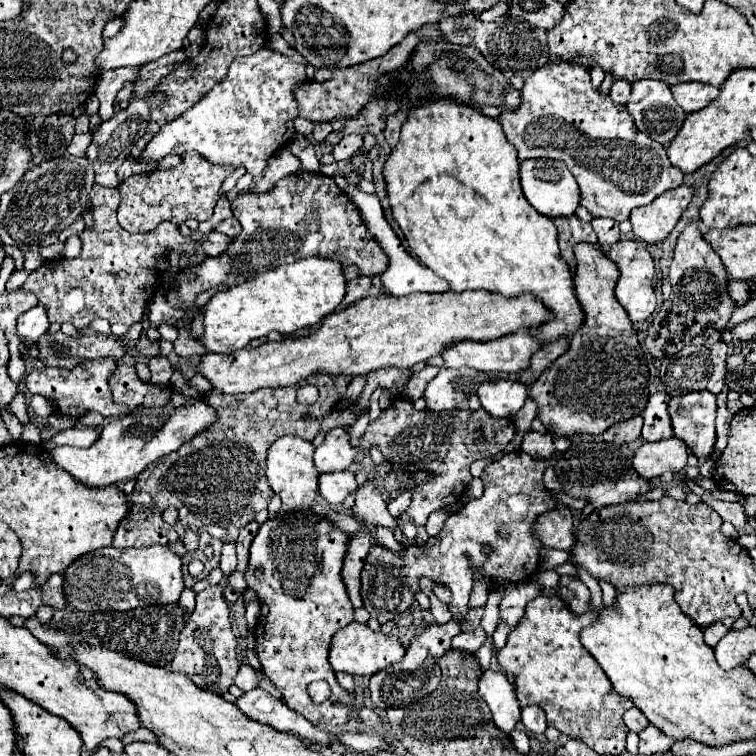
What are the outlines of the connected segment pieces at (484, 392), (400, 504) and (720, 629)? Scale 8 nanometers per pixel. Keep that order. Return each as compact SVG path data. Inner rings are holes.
M496 381L496 383L482 383L478 389L478 399L482 407L496 419L508 417L512 419L526 399L526 387L518 381Z
M404 491L404 493L400 493L396 499L392 499L388 503L388 511L394 515L394 519L398 519L408 509L408 505L410 505L410 493Z
M712 623L712 625L708 625L708 627L704 629L706 643L708 643L710 647L716 647L716 643L726 635L726 631L728 631L728 627L724 627L722 623Z

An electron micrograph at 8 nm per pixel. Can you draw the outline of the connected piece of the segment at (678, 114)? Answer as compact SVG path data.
M652 79L632 83L632 95L626 109L634 117L638 131L662 145L668 145L676 137L686 119L686 113L674 101L670 87Z

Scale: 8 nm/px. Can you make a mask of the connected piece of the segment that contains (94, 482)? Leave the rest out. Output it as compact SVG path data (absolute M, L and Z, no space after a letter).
M186 389L182 393L174 391L172 399L166 407L160 409L142 409L138 413L128 413L120 419L104 425L98 441L88 449L78 447L56 447L52 451L52 461L68 471L76 481L88 487L108 487L118 481L134 479L140 475L150 463L158 461L164 455L176 451L184 441L192 439L198 431L214 423L216 411L204 403L204 397L194 389Z

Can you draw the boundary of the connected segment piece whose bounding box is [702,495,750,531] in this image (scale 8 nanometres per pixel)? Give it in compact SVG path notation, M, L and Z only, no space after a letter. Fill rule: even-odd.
M706 495L706 497L702 497L702 501L704 503L708 503L712 509L716 509L716 513L724 519L724 521L730 521L738 531L742 531L742 529L746 529L748 527L748 515L744 513L744 507L742 507L742 503L726 503L726 501L718 501L718 499L714 499L714 497L710 497L710 495Z

